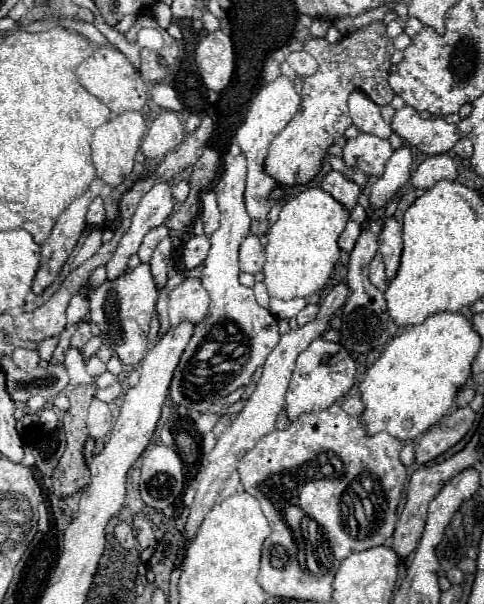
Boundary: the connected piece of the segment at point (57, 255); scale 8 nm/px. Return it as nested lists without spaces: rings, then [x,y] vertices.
[[[95,179],[91,183],[91,187],[87,189],[87,193],[77,197],[59,215],[49,239],[41,247],[41,265],[39,265],[39,271],[37,271],[35,281],[33,281],[33,291],[35,293],[41,293],[59,275],[63,263],[67,261],[67,257],[75,249],[77,239],[85,229],[87,207],[99,195],[99,191],[101,191],[101,183],[99,183],[99,179]]]

